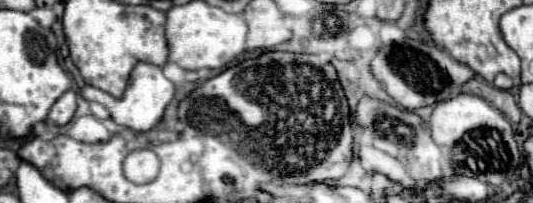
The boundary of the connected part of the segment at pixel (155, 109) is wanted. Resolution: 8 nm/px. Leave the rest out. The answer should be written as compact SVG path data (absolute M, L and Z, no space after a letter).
M138 63L130 75L130 81L128 81L128 87L126 87L126 93L122 99L114 99L110 97L108 93L96 89L96 87L90 87L86 85L82 91L82 97L86 101L100 101L112 115L112 119L122 125L122 127L128 127L136 133L146 133L146 131L152 131L154 127L158 127L164 119L164 113L166 113L166 107L170 105L170 101L174 99L174 83L168 81L162 73L160 67L156 65L150 65L150 63Z

